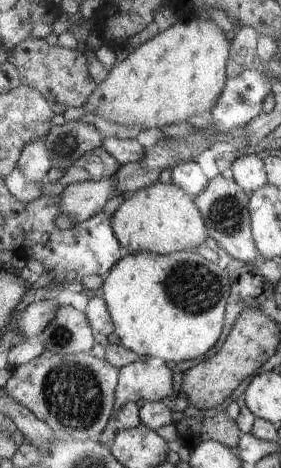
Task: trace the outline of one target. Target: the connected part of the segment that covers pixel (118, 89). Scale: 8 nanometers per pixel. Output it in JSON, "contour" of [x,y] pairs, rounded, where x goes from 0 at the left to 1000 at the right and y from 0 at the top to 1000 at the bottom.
{"contour":[[[694,34],[690,43],[637,43],[609,62],[573,66],[502,98],[473,100],[452,124],[406,141],[288,231],[302,233],[302,241],[359,250],[395,263],[445,269],[495,265],[509,278],[569,276],[648,261],[673,263],[687,248],[726,239],[751,241],[811,171],[804,139],[822,88],[804,81],[801,71],[747,38]]]}

